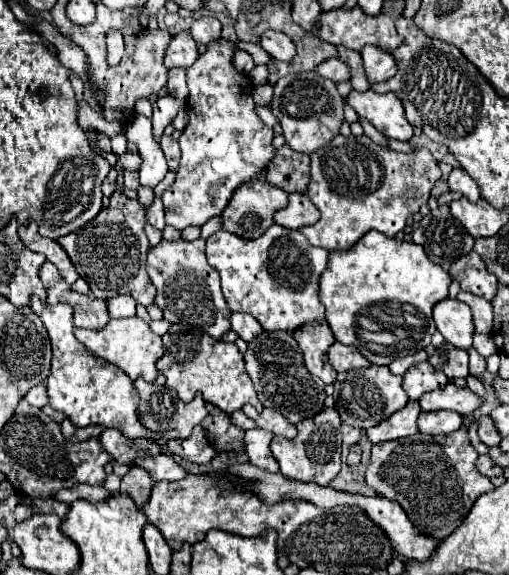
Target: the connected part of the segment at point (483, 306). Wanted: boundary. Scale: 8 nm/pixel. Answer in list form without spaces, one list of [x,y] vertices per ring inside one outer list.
[[[460,291],[458,301],[464,301],[474,315],[474,323],[476,323],[476,333],[490,333],[492,331],[492,303],[486,299],[480,299],[476,295],[470,295],[466,291]]]

